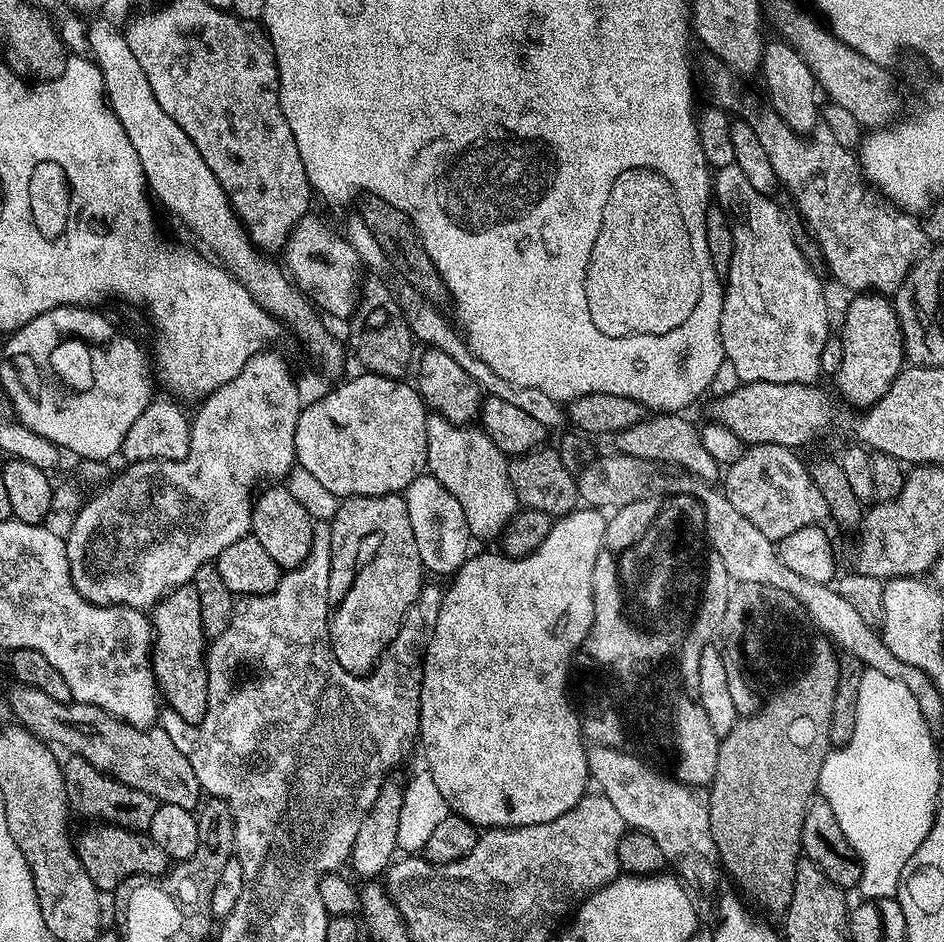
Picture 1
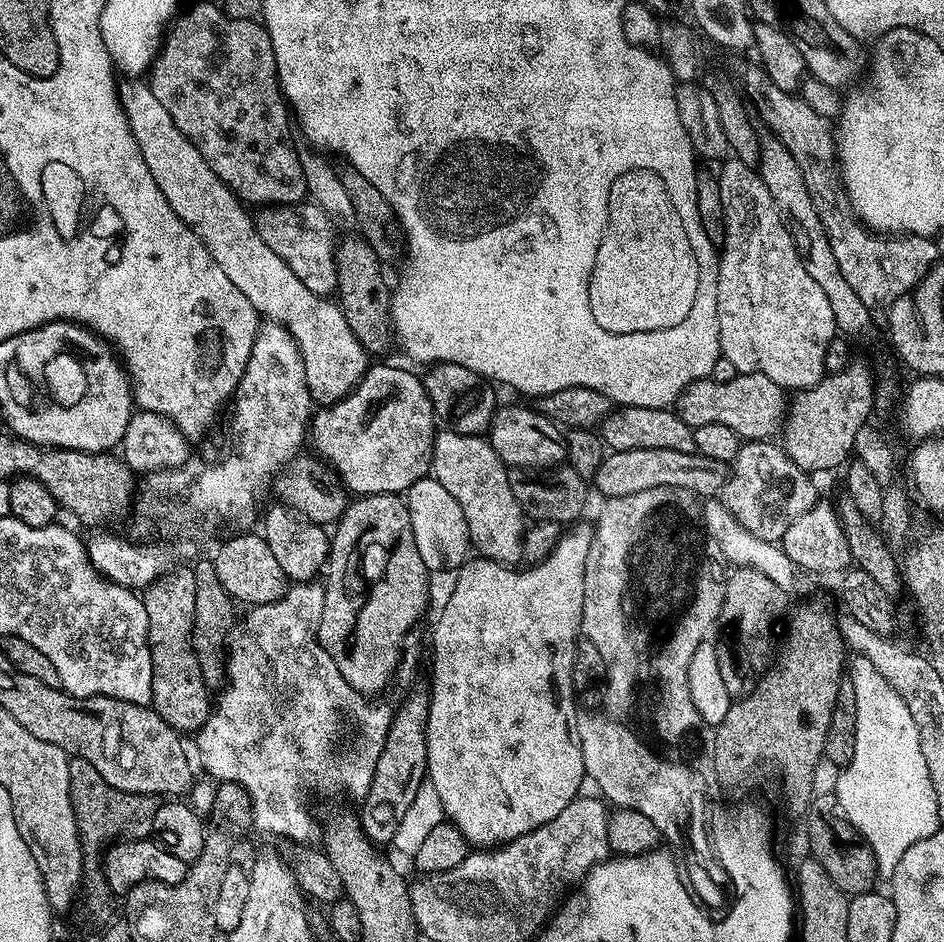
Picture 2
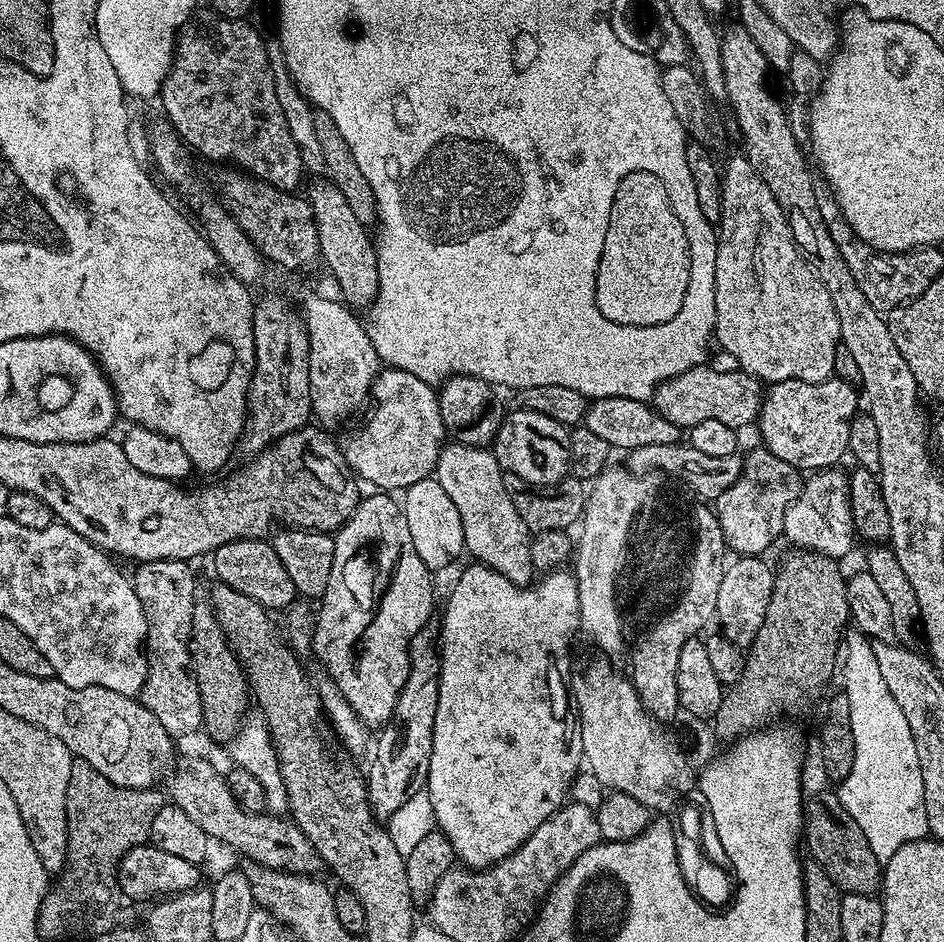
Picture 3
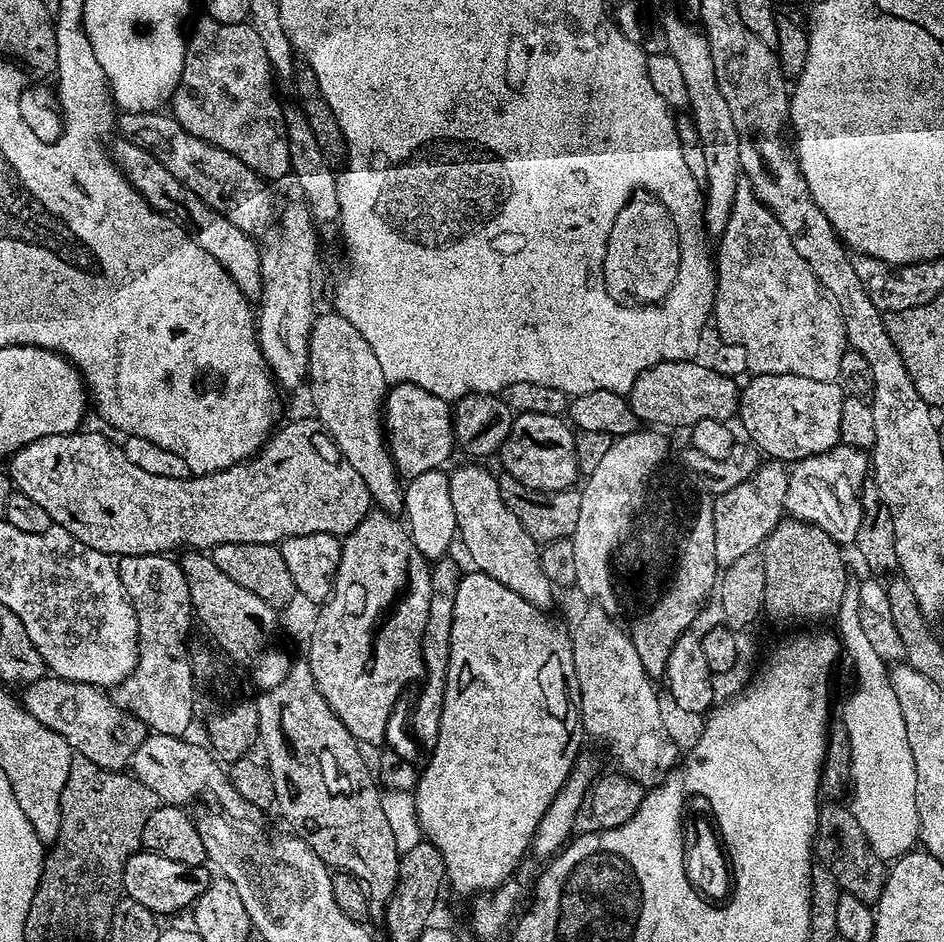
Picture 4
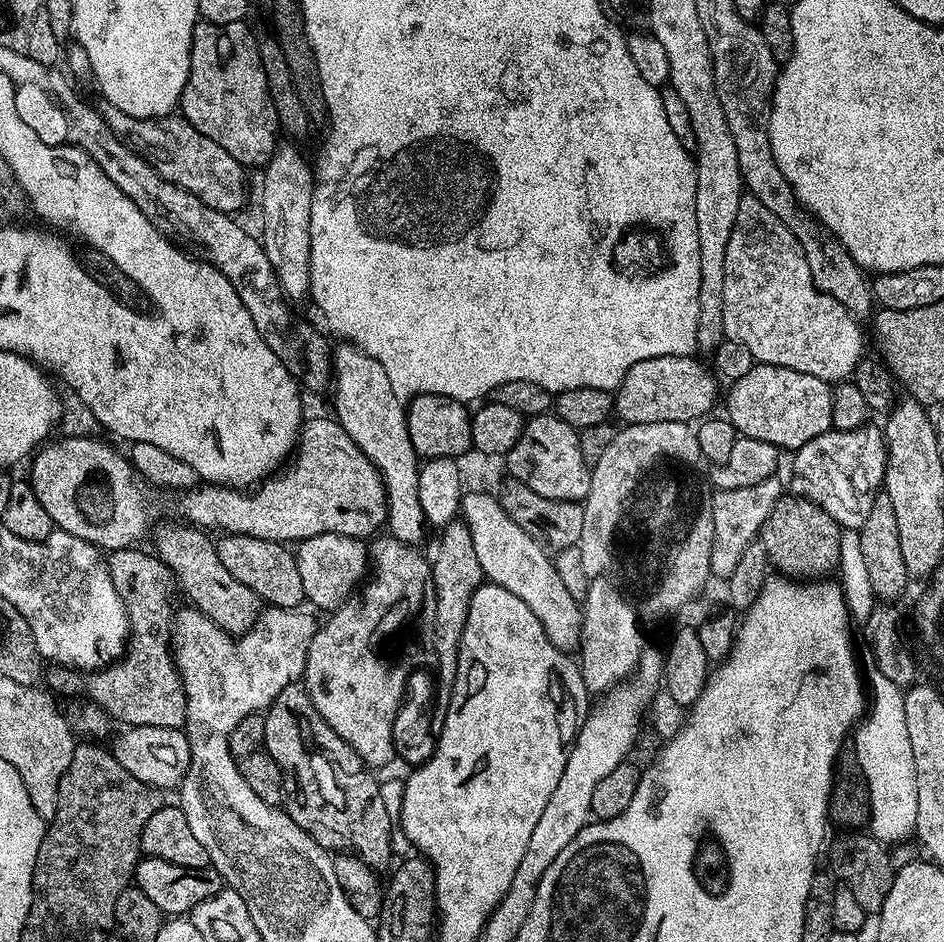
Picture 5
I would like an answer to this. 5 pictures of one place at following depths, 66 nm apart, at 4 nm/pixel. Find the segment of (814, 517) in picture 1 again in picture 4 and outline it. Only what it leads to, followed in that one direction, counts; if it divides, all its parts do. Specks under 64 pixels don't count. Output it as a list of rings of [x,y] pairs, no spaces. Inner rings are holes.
[[[780,462],[761,463],[752,476],[713,499],[714,556],[717,565],[727,566],[757,551],[769,534],[785,519],[784,503],[789,469]]]

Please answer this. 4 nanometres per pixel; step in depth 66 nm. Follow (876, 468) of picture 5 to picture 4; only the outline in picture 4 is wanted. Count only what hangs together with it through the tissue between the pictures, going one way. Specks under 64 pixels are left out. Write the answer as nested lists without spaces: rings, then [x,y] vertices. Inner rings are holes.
[[[839,443],[836,447],[831,448],[829,452],[824,452],[820,456],[808,456],[804,460],[797,460],[791,465],[788,473],[788,489],[786,490],[786,502],[784,503],[784,511],[789,517],[805,520],[808,524],[818,526],[822,530],[826,530],[826,534],[830,534],[830,538],[834,538],[837,542],[855,541],[858,534],[858,526],[862,522],[862,514],[864,513],[863,503],[859,499],[848,500],[852,495],[859,493],[863,489],[866,481],[870,476],[870,456],[863,448],[852,448],[849,444]],[[820,480],[824,484],[832,487],[832,492],[836,496],[832,496],[829,500],[823,500],[820,497]]]

